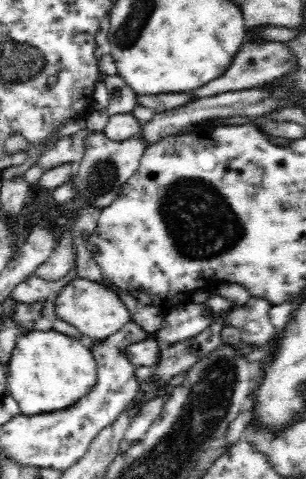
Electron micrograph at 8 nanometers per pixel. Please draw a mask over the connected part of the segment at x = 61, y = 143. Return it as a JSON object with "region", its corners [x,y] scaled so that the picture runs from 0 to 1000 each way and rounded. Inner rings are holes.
{"region":[[[281,267],[193,290],[180,305],[163,315],[150,315],[118,340],[134,344],[144,355],[190,344],[222,344],[222,340],[255,351],[261,336],[281,324],[281,294],[288,294],[294,278],[301,273]]]}

